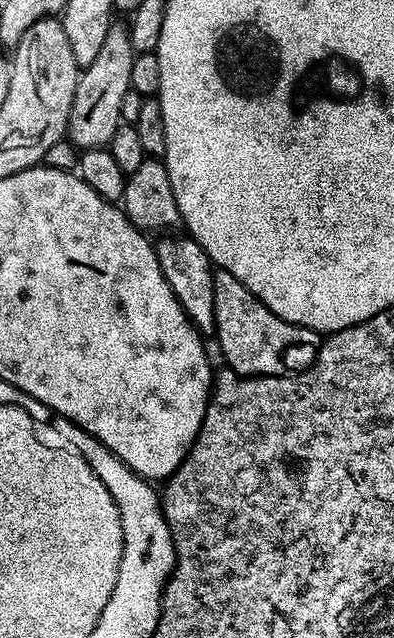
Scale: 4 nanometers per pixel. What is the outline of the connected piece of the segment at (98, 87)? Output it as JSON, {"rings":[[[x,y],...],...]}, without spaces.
{"rings":[[[113,23],[105,35],[105,43],[97,59],[93,59],[93,63],[80,72],[66,132],[72,145],[80,150],[110,146],[117,127],[123,121],[125,95],[132,92],[131,76],[136,56],[130,28],[126,24]]]}

